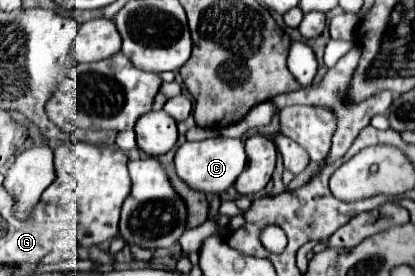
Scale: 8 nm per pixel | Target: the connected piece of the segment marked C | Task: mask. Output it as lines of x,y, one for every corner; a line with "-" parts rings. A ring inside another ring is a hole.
215,136
201,142
185,142
183,146
179,146
175,154
177,176
189,188
205,192
205,194
223,194
229,186
233,186
237,176
243,172
245,164
247,164
247,156
243,150
243,140
239,138

